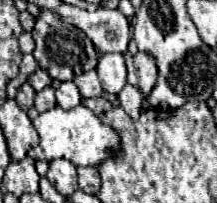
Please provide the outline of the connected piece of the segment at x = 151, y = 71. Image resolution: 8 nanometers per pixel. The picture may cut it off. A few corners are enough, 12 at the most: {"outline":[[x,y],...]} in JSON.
{"outline":[[137,52],[133,64],[141,92],[149,94],[157,82],[155,60]]}

